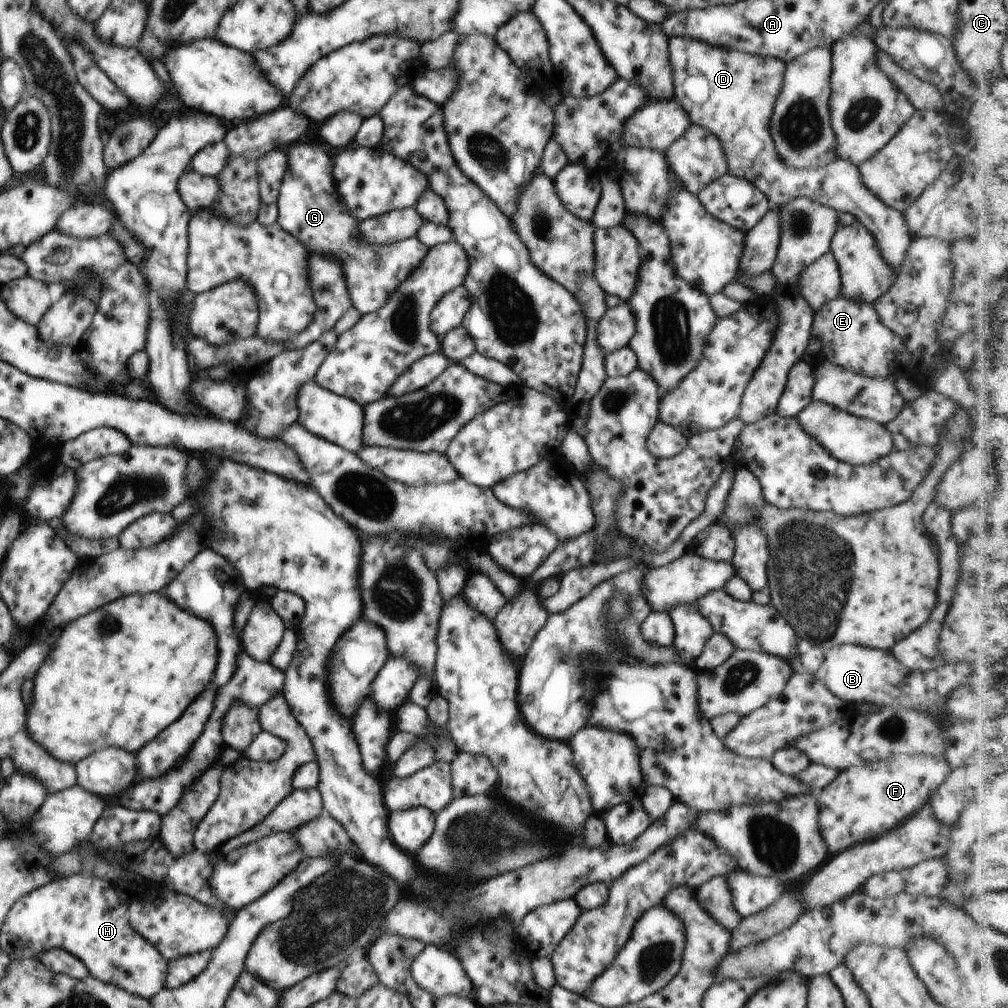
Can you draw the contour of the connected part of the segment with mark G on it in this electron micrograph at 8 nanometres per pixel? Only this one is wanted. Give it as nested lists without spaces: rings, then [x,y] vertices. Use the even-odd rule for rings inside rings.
[[[302,142],[292,145],[292,150],[287,148],[286,152],[288,168],[276,202],[279,210],[277,223],[312,253],[331,257],[340,263],[353,306],[362,315],[376,312],[386,304],[388,297],[391,298],[391,292],[419,267],[428,248],[416,237],[389,245],[359,242],[360,230],[353,227],[357,218],[350,211],[346,212],[341,201],[334,182],[332,158],[322,148]]]

